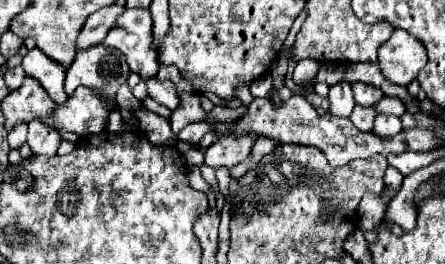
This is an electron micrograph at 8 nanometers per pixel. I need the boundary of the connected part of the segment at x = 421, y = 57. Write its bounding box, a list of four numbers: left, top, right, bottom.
[378,29,428,85]

